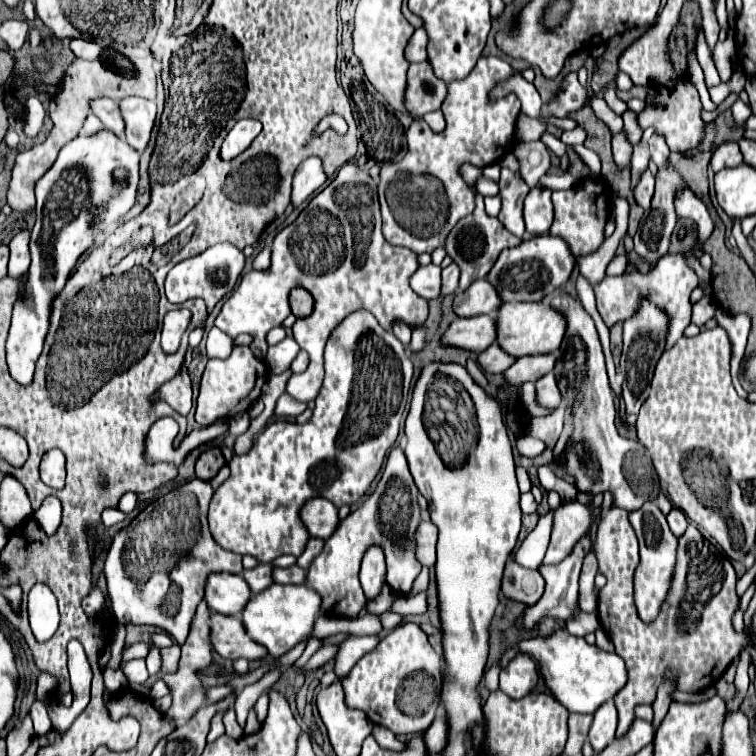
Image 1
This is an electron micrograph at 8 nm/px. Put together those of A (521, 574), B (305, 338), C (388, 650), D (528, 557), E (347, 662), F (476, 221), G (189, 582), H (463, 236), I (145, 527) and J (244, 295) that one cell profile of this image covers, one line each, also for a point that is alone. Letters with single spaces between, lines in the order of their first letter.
A
B J
C
D
E
F H
G I

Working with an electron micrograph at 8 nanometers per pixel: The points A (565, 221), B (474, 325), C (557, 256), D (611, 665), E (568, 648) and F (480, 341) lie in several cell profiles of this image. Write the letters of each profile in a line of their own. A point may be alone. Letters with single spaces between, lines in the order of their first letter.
A
B F
C
D E

